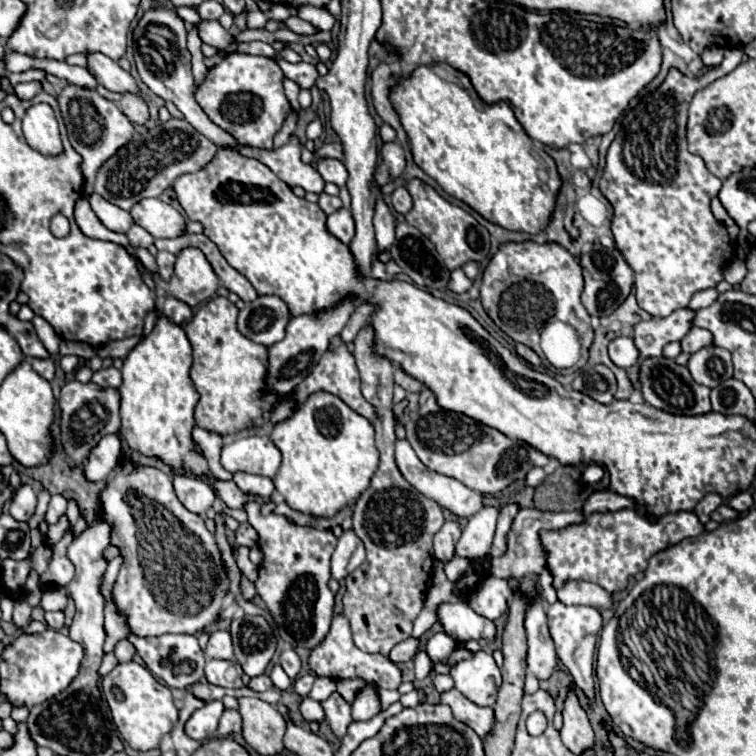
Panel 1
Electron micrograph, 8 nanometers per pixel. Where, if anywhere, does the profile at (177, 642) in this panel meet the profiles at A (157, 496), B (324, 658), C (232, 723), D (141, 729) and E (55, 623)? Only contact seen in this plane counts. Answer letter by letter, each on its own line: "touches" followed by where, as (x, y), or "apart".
A: touches (162, 635)
B: apart
C: apart
D: touches (153, 674)
E: apart

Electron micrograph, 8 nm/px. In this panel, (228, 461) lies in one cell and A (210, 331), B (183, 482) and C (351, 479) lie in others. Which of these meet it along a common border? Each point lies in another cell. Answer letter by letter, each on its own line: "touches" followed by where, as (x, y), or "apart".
A: touches (245, 431)
B: apart
C: touches (277, 449)

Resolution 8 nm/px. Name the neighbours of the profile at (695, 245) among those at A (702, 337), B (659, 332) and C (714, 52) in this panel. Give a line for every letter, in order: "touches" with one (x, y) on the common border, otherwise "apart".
A: apart
B: touches (670, 313)
C: touches (719, 64)

